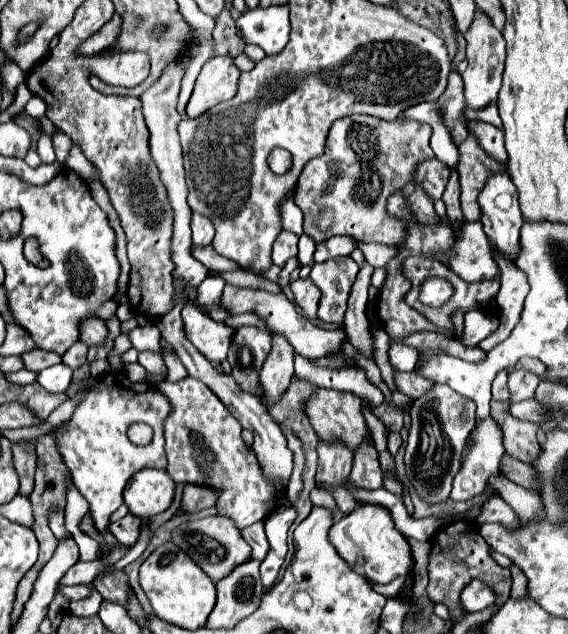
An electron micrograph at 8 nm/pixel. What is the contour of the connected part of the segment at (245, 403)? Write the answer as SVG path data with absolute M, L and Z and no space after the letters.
M180 296L176 300L176 306L162 316L162 320L156 320L156 326L160 328L162 336L168 340L168 344L172 344L172 348L176 350L178 358L182 360L182 364L186 366L188 374L200 382L204 382L222 402L224 406L240 420L240 424L244 428L250 428L254 432L254 452L262 464L262 470L266 472L266 476L272 482L280 482L280 480L288 480L290 472L292 472L292 452L286 448L286 438L280 432L278 424L274 422L274 418L268 414L268 410L262 406L262 402L256 396L250 396L250 392L242 392L242 388L238 388L238 384L234 382L234 378L230 374L224 374L222 370L216 370L202 354L196 352L196 348L186 340L184 336L184 328L182 328L182 318L180 318L180 310L184 308L184 298Z

